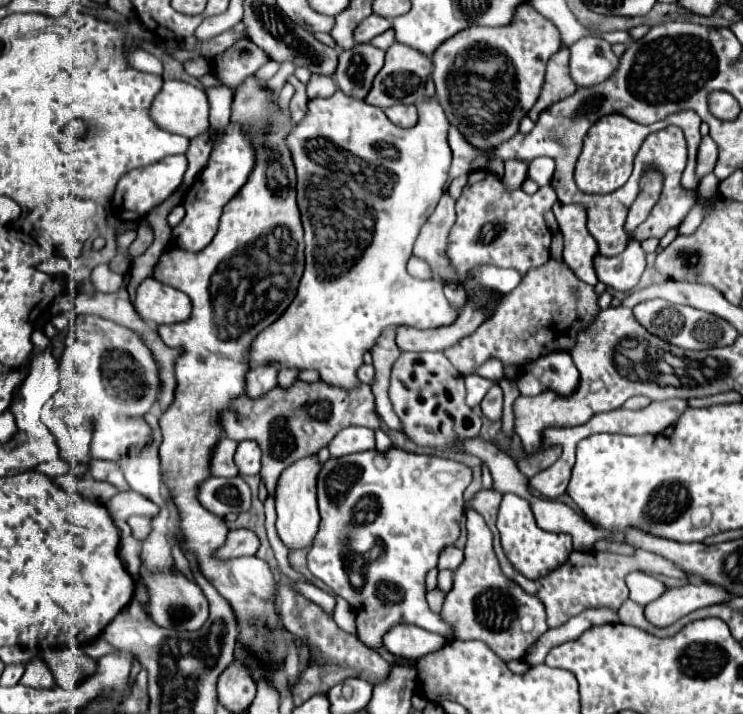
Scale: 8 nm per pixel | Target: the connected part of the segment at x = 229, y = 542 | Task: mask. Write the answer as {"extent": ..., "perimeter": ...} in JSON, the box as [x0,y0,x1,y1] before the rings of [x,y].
{"extent":[215,528,259,560],"perimeter":[[[239,528],[227,534],[225,544],[219,550],[215,550],[215,558],[229,560],[229,558],[239,558],[239,556],[253,556],[257,548],[259,548],[257,536],[251,530]]]}

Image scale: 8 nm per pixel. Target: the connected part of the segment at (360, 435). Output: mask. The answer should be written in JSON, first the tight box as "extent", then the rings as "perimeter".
{"extent":[329,426,375,458],"perimeter":[[[349,426],[347,430],[341,430],[331,442],[329,442],[329,452],[331,458],[339,458],[345,454],[355,454],[363,450],[375,448],[375,438],[373,430],[365,426]]]}

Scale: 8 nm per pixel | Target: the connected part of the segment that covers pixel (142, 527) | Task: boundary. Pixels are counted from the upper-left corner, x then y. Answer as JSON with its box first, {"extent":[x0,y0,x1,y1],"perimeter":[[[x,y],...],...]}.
{"extent":[129,518,151,540],"perimeter":[[[129,518],[129,526],[131,526],[133,536],[135,536],[137,540],[145,540],[145,538],[147,538],[147,534],[149,534],[149,530],[151,530],[149,524],[151,524],[149,518]]]}

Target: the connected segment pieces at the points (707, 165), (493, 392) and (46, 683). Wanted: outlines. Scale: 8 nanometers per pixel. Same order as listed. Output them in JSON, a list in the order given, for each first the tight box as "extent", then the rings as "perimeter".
[{"extent":[695,136,717,178],"perimeter":[[[703,136],[697,152],[697,168],[695,168],[697,178],[711,174],[715,164],[717,164],[717,144],[713,142],[711,136]]]},{"extent":[481,384,503,422],"perimeter":[[[498,384],[489,390],[489,394],[483,398],[481,402],[481,410],[483,414],[491,420],[491,422],[499,422],[501,420],[501,410],[503,410],[503,391]]]},{"extent":[21,654,55,688],"perimeter":[[[35,654],[35,656],[27,662],[25,674],[23,674],[23,678],[21,678],[21,684],[33,686],[33,688],[51,688],[51,686],[55,686],[53,674],[51,674],[47,662],[45,662],[39,654]]]}]

